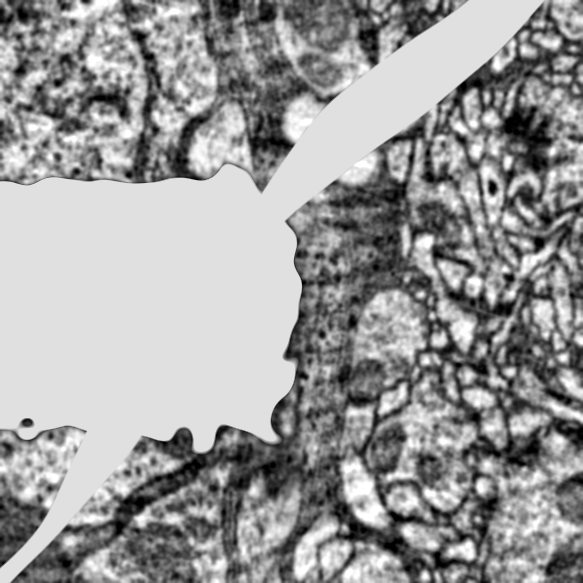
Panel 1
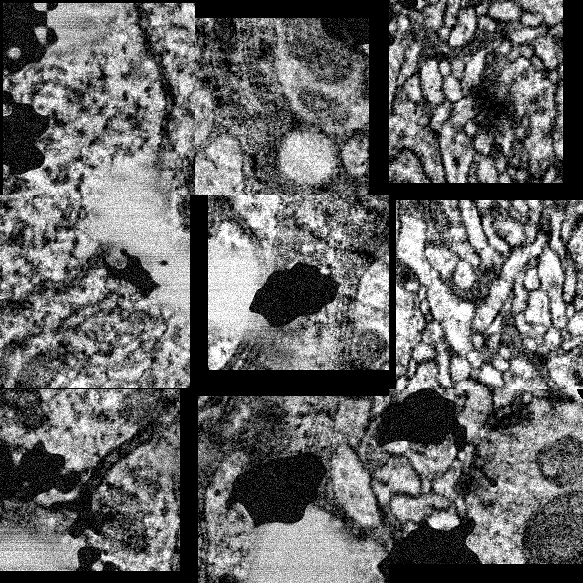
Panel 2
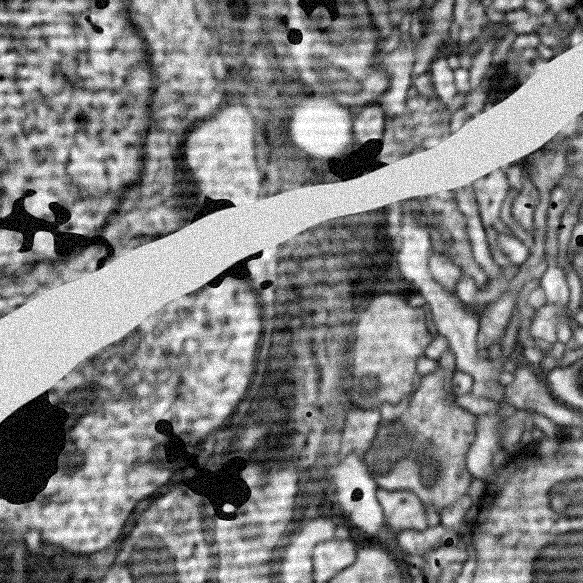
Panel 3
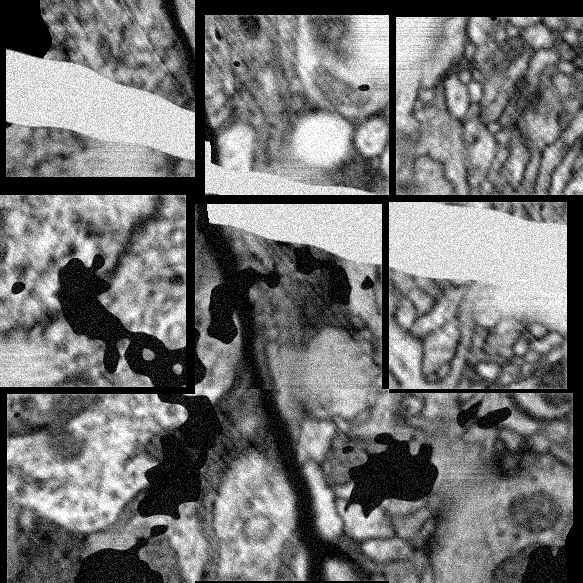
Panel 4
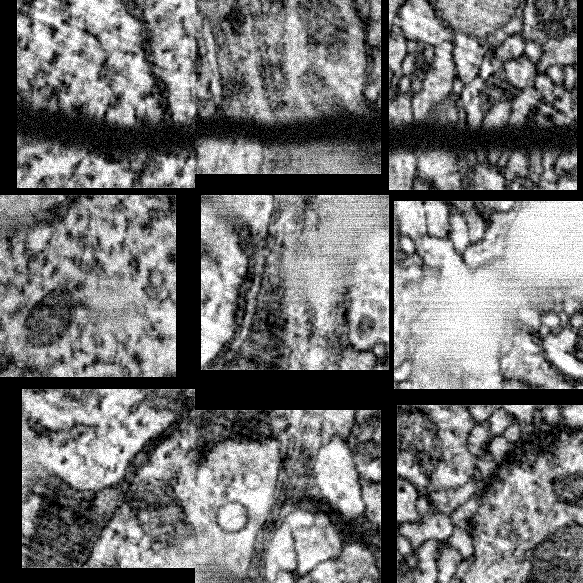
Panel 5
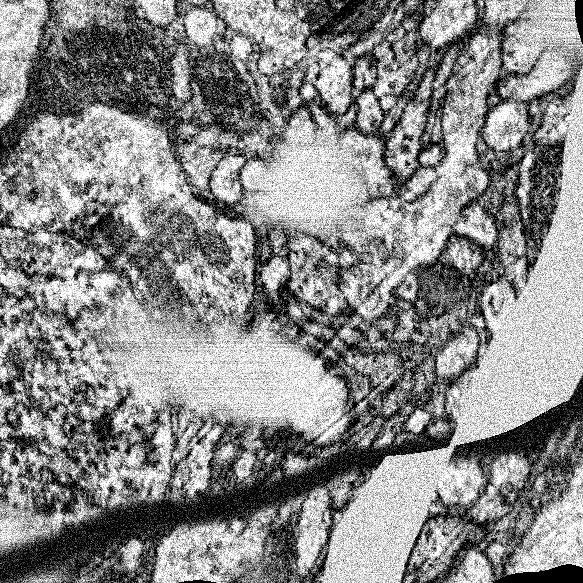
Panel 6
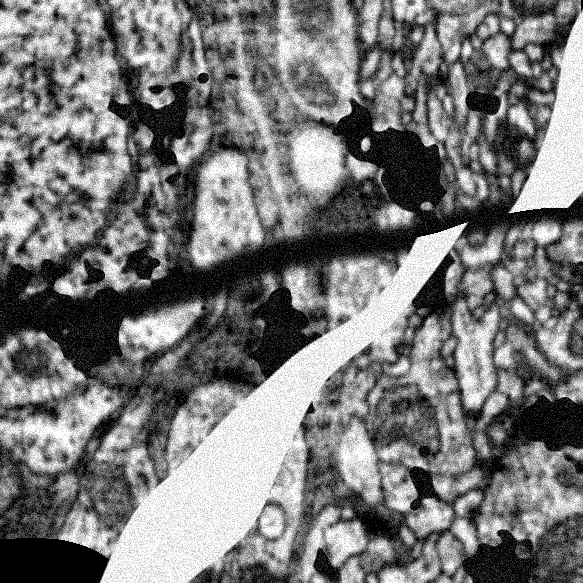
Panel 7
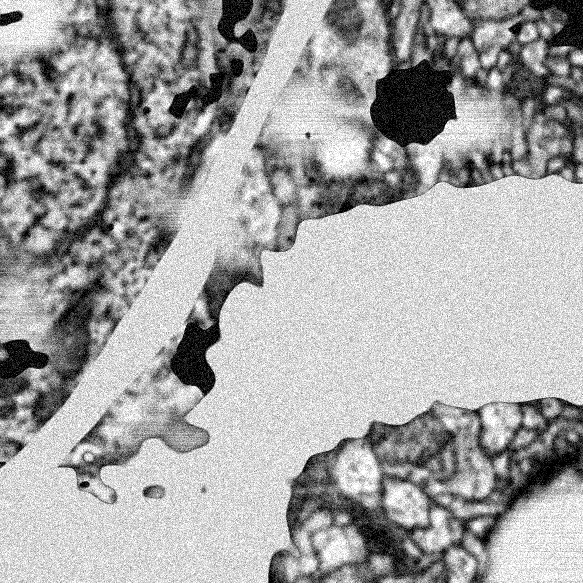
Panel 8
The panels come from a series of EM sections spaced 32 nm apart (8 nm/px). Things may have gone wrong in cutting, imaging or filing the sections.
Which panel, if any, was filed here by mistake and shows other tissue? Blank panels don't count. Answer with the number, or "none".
6

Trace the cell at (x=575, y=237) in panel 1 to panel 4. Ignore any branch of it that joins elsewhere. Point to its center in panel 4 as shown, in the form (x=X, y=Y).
(x=582, y=181)

